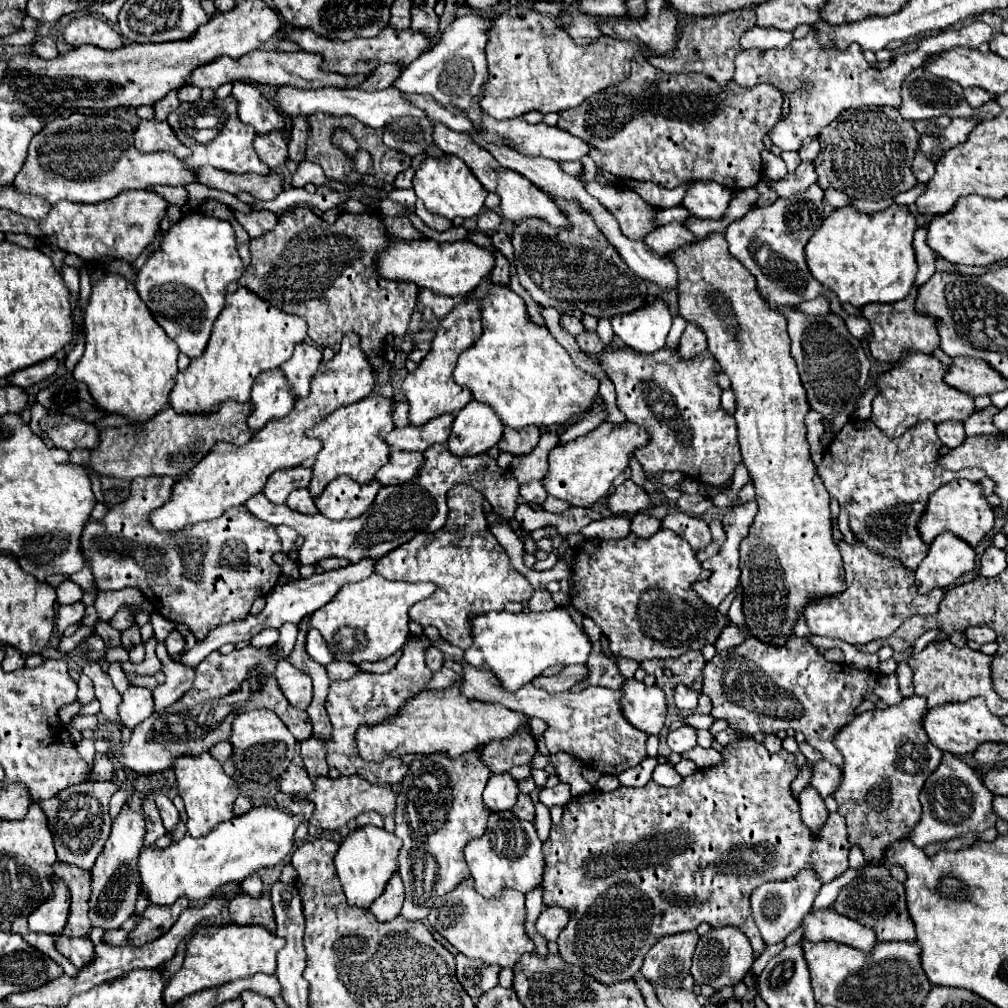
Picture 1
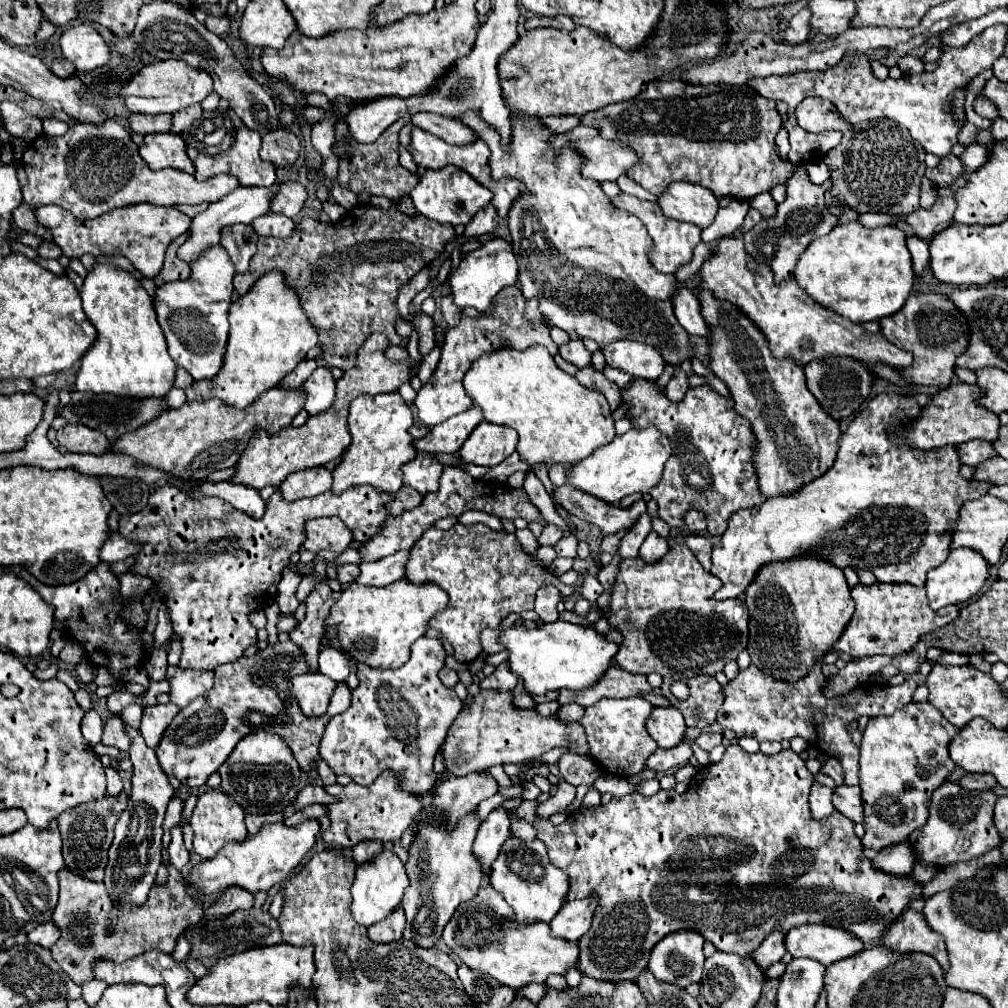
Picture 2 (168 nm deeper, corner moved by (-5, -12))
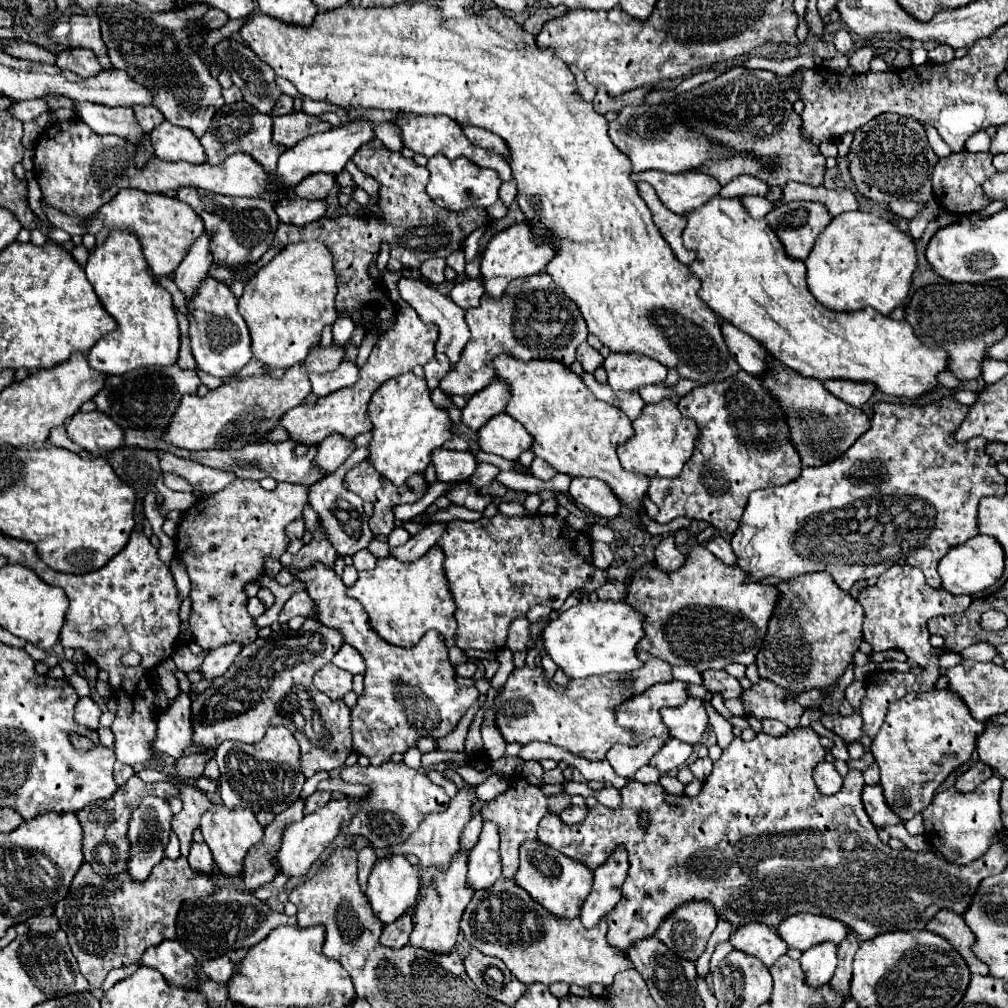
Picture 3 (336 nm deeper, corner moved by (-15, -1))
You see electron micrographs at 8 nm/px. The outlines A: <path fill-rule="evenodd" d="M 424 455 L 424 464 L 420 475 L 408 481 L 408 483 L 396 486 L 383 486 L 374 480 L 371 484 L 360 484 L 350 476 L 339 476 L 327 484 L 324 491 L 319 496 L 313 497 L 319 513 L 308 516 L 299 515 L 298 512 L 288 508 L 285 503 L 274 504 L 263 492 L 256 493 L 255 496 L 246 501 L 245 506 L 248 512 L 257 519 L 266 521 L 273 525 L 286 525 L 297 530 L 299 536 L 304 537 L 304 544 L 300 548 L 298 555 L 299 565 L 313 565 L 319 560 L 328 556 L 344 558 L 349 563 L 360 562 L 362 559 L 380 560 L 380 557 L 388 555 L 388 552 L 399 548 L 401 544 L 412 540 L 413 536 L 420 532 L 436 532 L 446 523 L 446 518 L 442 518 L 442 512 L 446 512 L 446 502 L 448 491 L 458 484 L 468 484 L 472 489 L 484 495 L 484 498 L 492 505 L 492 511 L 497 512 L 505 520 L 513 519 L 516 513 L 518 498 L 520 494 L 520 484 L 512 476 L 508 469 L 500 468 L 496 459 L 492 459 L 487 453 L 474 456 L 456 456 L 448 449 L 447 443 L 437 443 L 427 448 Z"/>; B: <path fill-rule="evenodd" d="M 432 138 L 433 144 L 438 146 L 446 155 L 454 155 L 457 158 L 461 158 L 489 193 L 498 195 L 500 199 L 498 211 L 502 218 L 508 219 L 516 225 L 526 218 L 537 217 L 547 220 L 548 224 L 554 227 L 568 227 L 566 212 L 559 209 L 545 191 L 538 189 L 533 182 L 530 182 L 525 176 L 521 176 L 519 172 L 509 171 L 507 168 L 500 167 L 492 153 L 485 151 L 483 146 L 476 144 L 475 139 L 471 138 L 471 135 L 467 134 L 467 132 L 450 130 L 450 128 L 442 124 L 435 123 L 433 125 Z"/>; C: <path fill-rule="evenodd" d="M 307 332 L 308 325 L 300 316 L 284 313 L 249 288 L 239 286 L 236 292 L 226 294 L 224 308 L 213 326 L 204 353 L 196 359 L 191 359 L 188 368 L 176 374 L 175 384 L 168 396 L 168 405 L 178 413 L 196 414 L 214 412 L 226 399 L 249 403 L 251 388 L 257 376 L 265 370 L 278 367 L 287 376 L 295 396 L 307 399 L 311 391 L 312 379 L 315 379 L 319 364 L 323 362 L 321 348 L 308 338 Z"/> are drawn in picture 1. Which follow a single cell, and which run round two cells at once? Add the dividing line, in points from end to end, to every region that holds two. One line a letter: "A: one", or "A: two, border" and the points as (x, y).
A: two, border (383, 486), (377, 492), (367, 510), (356, 517), (336, 520), (329, 519), (319, 513)
B: one
C: two, border (309, 339), (298, 343), (293, 348), (290, 357), (278, 366)

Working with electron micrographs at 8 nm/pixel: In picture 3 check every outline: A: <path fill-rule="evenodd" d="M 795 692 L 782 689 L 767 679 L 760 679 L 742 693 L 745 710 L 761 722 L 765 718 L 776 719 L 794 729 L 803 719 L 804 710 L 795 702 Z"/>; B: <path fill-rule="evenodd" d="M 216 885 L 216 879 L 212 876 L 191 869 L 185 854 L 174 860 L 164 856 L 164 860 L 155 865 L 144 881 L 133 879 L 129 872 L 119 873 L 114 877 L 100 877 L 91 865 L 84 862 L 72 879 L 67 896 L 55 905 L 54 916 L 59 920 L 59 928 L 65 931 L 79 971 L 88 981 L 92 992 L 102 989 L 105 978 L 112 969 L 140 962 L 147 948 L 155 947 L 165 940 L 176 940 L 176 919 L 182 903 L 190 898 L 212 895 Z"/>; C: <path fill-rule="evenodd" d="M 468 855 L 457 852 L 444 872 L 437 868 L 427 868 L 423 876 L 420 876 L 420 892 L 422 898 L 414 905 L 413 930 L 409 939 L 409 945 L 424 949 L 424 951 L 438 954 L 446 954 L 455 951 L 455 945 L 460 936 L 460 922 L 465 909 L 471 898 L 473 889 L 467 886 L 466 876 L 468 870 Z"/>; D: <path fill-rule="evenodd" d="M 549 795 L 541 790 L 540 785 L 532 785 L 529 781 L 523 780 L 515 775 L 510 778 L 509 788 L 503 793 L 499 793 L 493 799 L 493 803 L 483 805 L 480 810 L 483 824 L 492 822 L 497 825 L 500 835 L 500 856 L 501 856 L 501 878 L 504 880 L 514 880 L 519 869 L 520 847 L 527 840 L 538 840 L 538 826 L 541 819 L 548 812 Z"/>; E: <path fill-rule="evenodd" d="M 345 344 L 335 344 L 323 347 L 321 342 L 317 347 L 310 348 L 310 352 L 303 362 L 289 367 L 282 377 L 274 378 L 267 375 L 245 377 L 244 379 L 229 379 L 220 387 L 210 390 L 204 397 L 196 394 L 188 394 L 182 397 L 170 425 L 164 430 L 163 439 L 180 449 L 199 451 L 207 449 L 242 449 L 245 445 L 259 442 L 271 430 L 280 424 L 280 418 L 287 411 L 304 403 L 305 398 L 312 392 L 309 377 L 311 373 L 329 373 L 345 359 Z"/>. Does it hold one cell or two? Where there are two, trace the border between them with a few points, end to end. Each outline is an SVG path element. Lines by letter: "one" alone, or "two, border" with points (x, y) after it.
A: one
B: one
C: one
D: one
E: one

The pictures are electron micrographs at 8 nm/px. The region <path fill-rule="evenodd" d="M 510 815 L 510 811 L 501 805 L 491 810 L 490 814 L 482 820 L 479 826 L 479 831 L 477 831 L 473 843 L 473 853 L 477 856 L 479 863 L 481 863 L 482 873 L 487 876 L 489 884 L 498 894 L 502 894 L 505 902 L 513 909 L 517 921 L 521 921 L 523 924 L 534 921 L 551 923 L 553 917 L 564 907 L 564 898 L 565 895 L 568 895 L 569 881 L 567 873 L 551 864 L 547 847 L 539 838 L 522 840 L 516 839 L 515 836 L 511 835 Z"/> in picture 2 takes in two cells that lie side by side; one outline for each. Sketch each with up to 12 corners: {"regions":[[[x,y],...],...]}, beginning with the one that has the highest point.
{"regions":[[[497,806],[482,820],[473,853],[488,874],[509,839],[510,811]],[[509,835],[486,876],[523,924],[551,923],[567,873]]]}

